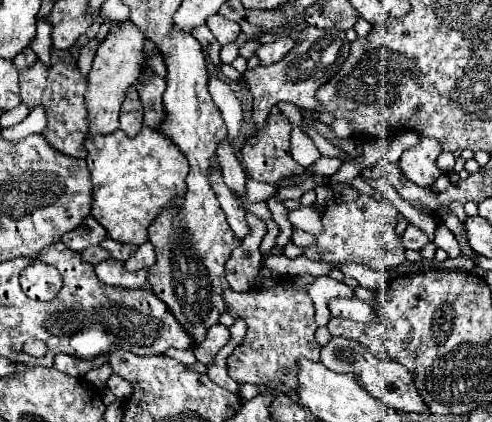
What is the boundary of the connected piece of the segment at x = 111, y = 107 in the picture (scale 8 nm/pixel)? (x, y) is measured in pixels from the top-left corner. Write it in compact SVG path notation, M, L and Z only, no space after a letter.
M125 20L123 24L117 24L113 32L103 40L103 44L97 48L93 68L87 78L87 92L85 102L89 108L89 132L87 138L95 138L97 134L111 134L119 128L119 110L121 102L125 98L125 92L129 86L135 84L141 64L143 64L143 42L145 34L137 30L137 26L131 24L131 20Z

